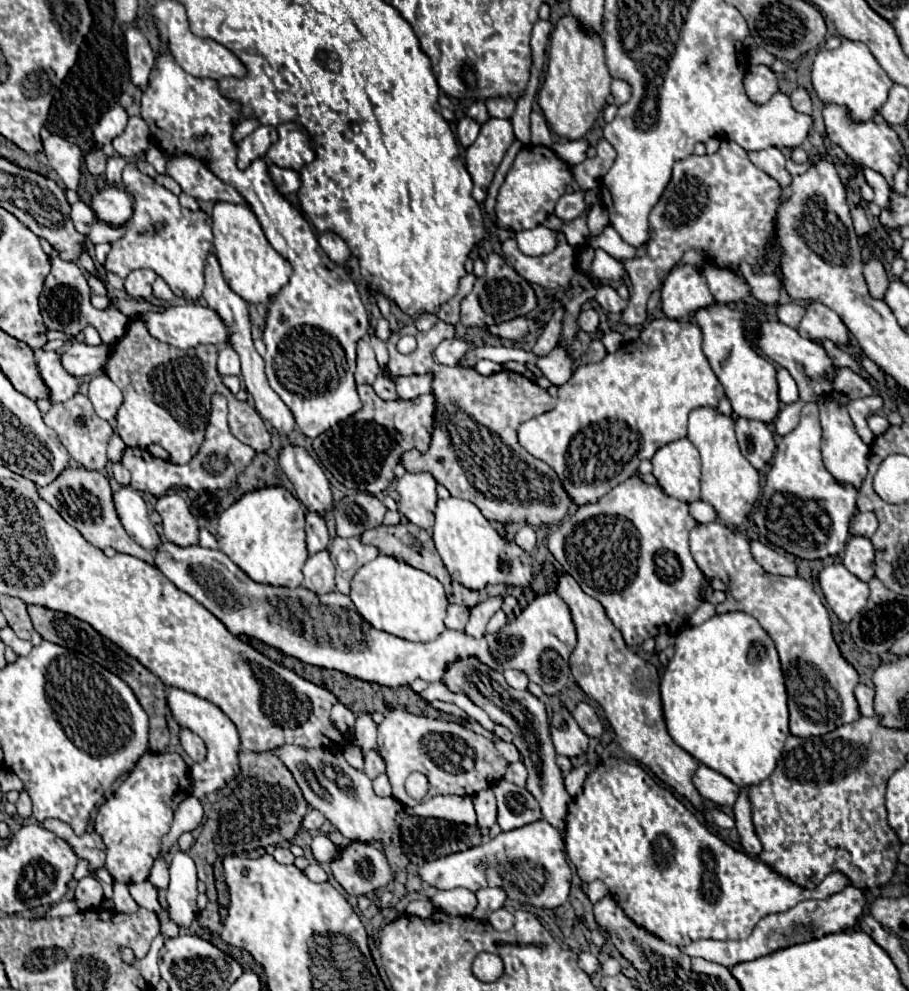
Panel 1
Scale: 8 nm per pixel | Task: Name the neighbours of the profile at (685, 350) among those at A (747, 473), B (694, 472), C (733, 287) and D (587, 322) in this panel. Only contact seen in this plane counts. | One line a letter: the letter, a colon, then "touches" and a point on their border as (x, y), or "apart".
A: touches (692, 410)
B: touches (666, 444)
C: apart
D: apart

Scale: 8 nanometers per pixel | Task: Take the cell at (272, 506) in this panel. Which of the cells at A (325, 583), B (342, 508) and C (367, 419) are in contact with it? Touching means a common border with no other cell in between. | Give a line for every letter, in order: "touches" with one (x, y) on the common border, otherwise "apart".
A: touches (302, 571)
B: apart
C: apart

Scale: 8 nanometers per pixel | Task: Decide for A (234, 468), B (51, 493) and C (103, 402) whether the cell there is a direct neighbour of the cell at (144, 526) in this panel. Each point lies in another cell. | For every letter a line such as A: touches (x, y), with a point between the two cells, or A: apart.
A: touches (134, 489)
B: touches (126, 530)
C: apart

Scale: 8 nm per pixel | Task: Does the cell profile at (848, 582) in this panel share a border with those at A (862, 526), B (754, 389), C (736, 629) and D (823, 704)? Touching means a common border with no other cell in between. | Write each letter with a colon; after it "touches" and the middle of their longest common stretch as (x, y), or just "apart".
A: apart
B: apart
C: apart
D: touches (825, 604)

